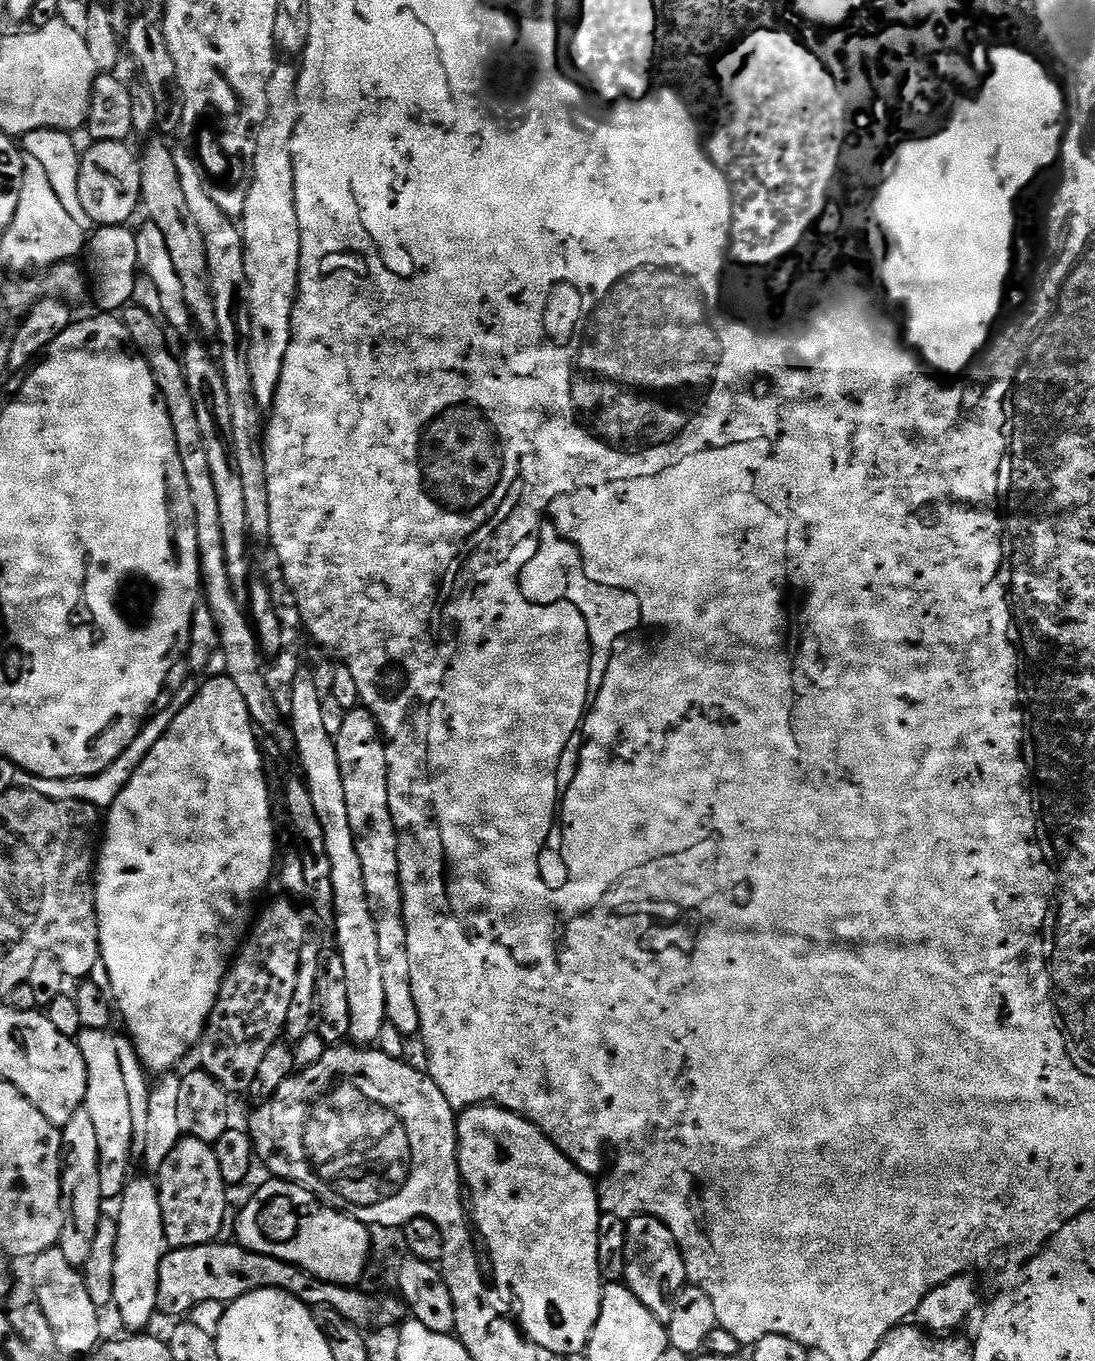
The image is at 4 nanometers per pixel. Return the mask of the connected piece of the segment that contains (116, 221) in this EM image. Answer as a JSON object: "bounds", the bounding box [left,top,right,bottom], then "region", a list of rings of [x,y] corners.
{"bounds":[80,140,142,228],"region":[[[101,140],[91,145],[89,152],[83,153],[80,161],[80,203],[83,215],[93,220],[93,225],[106,228],[119,228],[129,223],[128,219],[142,208],[142,163],[127,147],[127,143],[119,140]]]}

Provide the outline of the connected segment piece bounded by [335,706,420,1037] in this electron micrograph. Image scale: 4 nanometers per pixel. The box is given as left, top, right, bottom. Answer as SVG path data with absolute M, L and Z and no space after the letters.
M363 706L347 713L345 725L340 736L335 737L337 756L340 759L342 782L345 783L346 806L349 807L349 822L356 836L358 854L361 855L362 870L365 871L365 888L368 902L377 922L378 950L382 962L382 978L385 979L385 1010L387 1019L404 1036L415 1037L420 1030L418 1006L414 1002L412 983L410 982L410 958L408 957L408 931L404 925L404 895L400 889L400 863L396 853L398 837L396 823L390 810L388 797L388 750L386 741L376 722L375 716Z

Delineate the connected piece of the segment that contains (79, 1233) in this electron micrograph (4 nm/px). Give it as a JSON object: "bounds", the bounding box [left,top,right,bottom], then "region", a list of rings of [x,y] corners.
{"bounds":[58,1110,105,1269],"region":[[[87,1110],[76,1112],[68,1124],[63,1125],[62,1140],[72,1149],[66,1152],[66,1176],[72,1179],[72,1208],[70,1204],[70,1227],[60,1237],[58,1247],[66,1254],[66,1262],[75,1268],[83,1269],[92,1254],[94,1240],[98,1234],[98,1226],[102,1219],[100,1207],[105,1203],[100,1189],[100,1151],[98,1150],[98,1133],[94,1130],[94,1122],[90,1122]]]}

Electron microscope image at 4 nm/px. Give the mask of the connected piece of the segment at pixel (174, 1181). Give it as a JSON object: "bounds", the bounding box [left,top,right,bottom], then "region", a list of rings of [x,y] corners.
{"bounds":[158,1135,228,1248],"region":[[[189,1135],[177,1142],[158,1173],[164,1235],[172,1248],[211,1244],[219,1237],[216,1235],[223,1230],[224,1219],[228,1216],[227,1182],[213,1145]]]}

